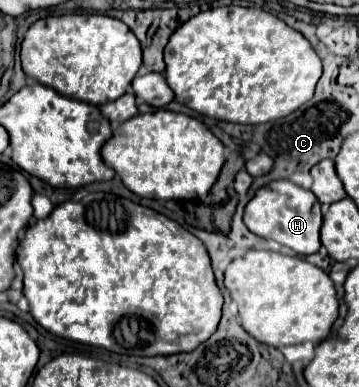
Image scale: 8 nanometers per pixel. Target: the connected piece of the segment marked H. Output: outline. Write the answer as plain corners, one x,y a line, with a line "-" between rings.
279,179
261,187
255,193
255,197
247,203
243,219
249,231
253,231
255,235
275,239
299,255
311,255
321,249
321,203
311,191
305,191
303,187
291,181

